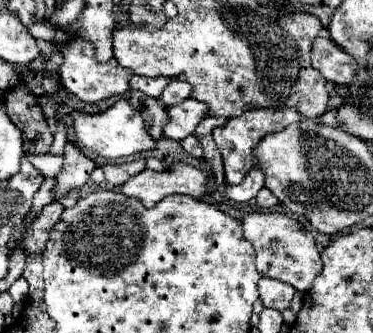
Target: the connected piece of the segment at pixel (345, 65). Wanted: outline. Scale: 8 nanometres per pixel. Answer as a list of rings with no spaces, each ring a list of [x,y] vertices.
[[[317,37],[313,41],[311,65],[327,81],[337,85],[349,85],[351,75],[357,73],[357,63],[347,53],[343,53],[343,49],[331,43],[331,39],[323,39],[323,37]]]

